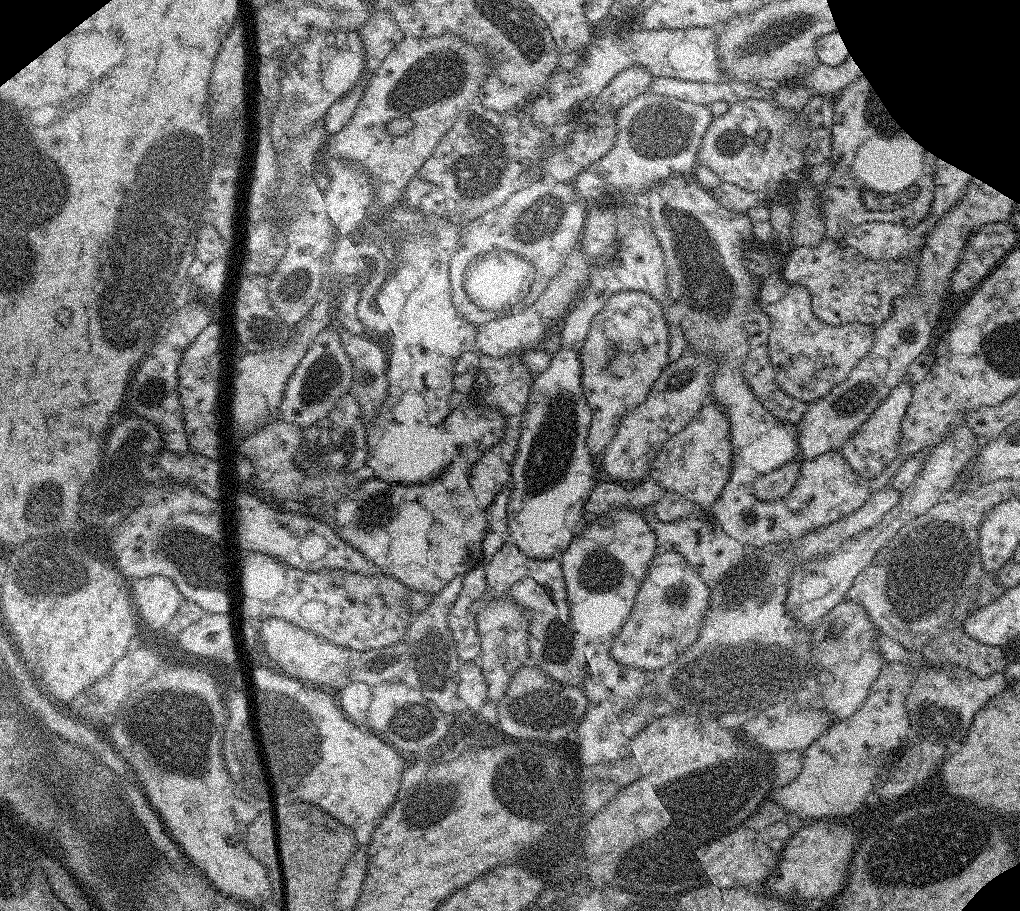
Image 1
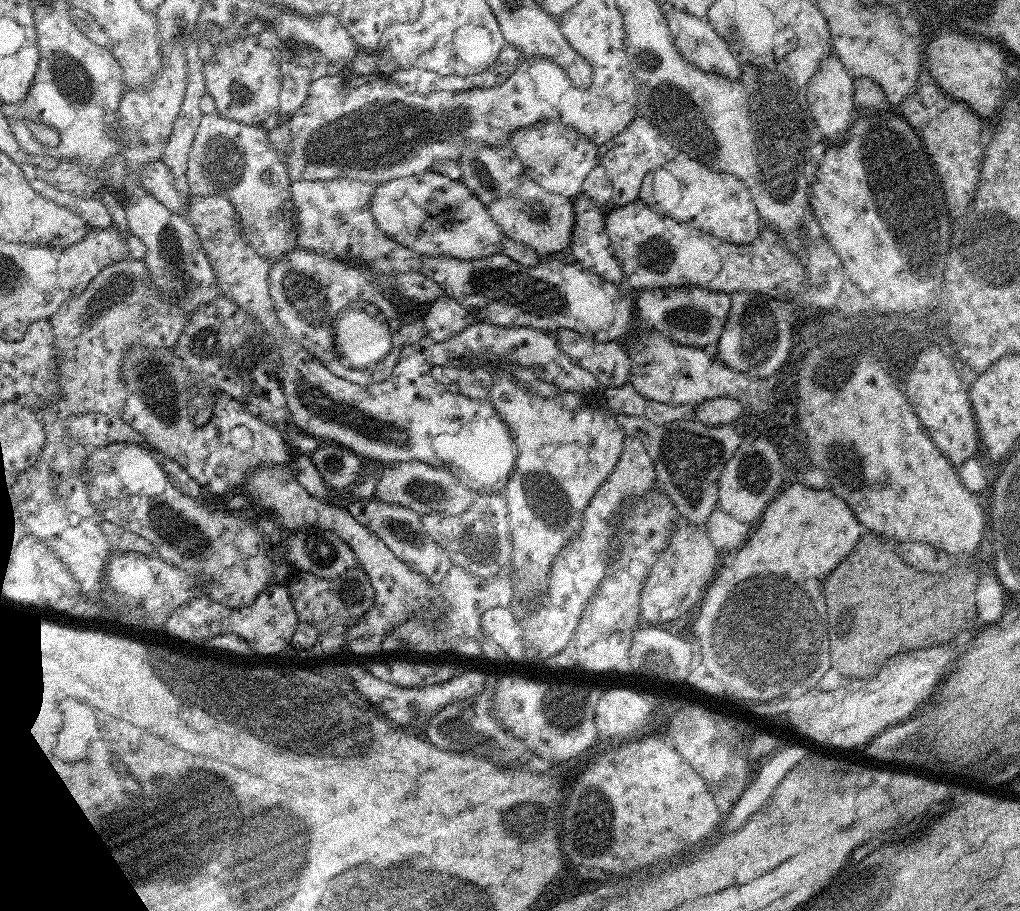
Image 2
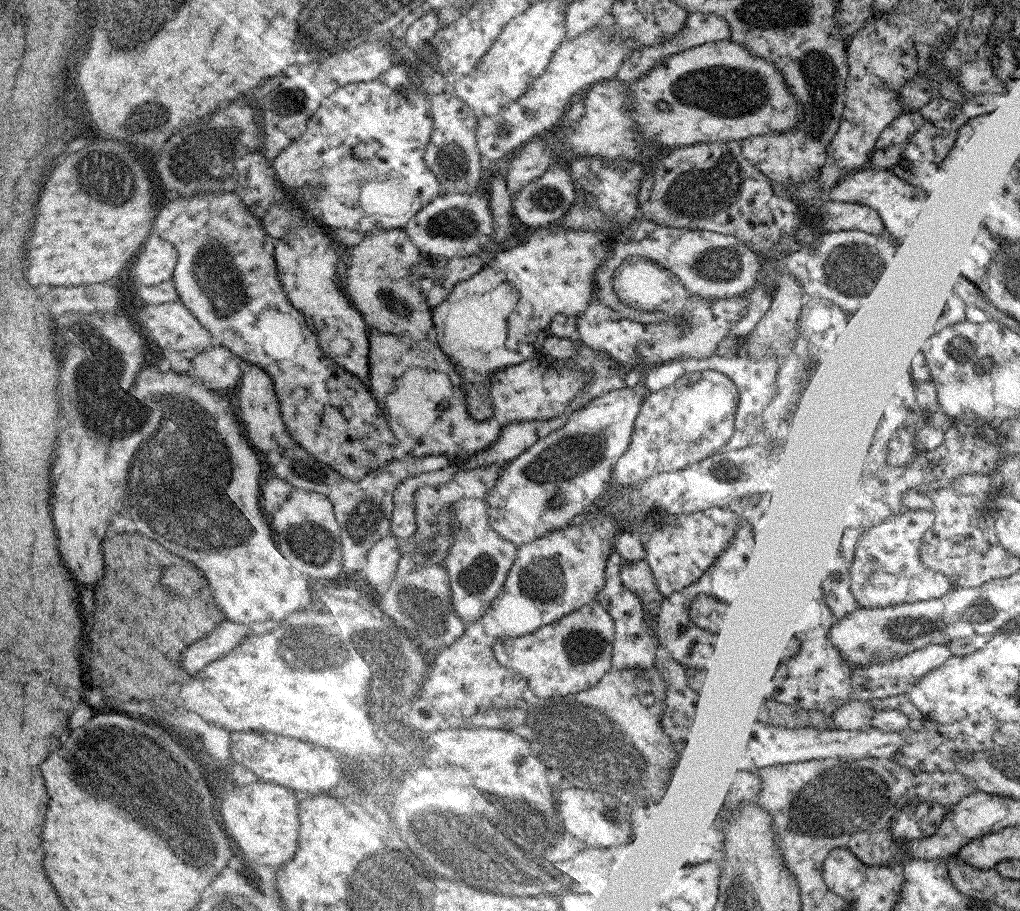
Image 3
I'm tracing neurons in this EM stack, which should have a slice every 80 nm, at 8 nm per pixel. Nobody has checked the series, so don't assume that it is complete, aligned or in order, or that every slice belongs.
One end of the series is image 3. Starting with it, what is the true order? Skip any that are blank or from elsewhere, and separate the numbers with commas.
3, 1, 2

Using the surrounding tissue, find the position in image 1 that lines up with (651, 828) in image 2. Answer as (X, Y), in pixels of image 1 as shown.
(50, 637)

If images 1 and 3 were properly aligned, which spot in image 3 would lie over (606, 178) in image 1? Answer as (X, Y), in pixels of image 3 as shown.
(789, 273)

